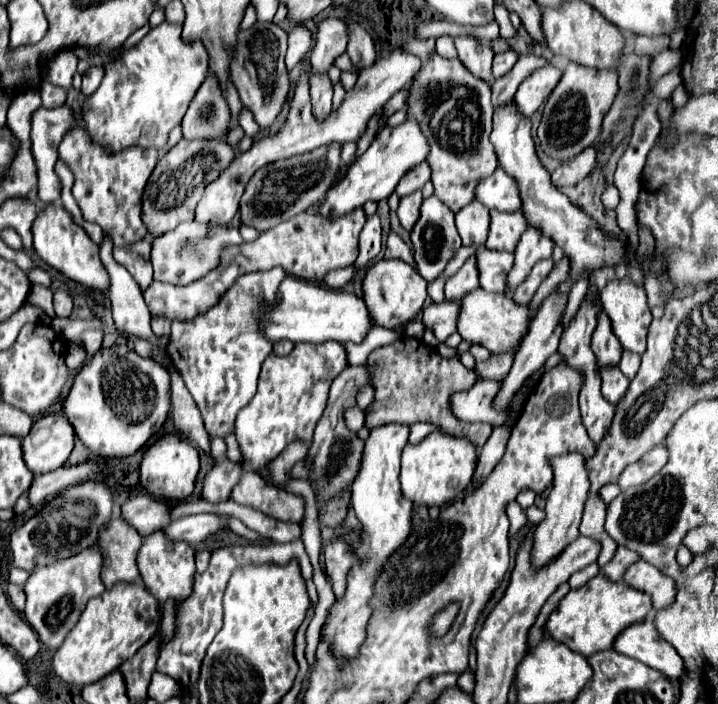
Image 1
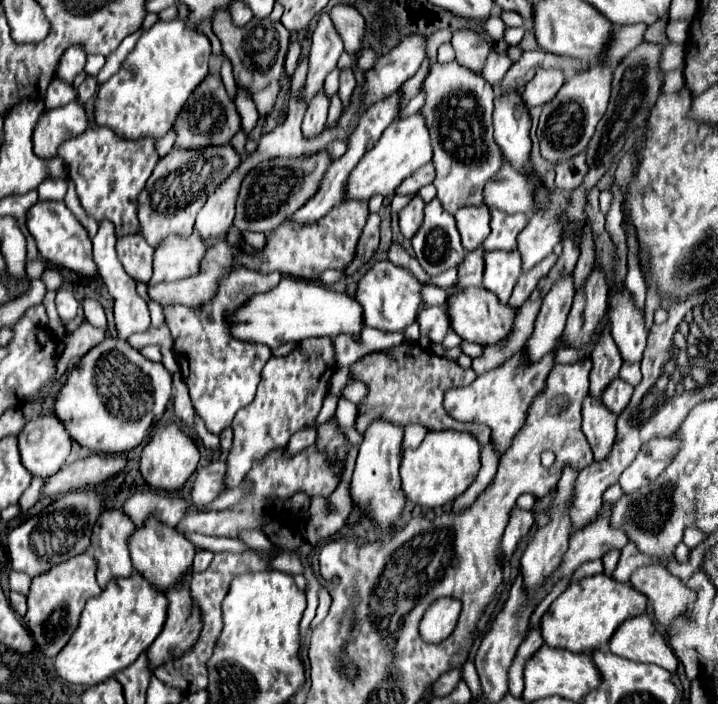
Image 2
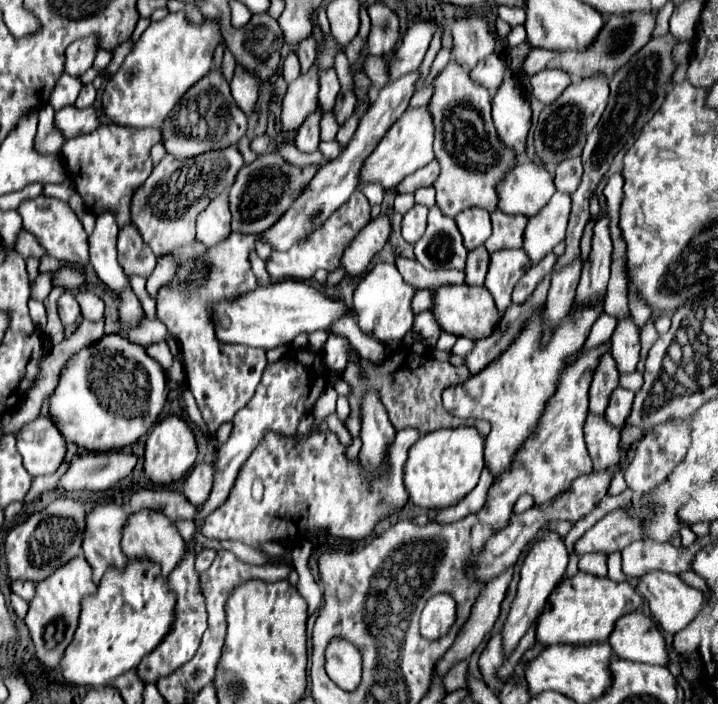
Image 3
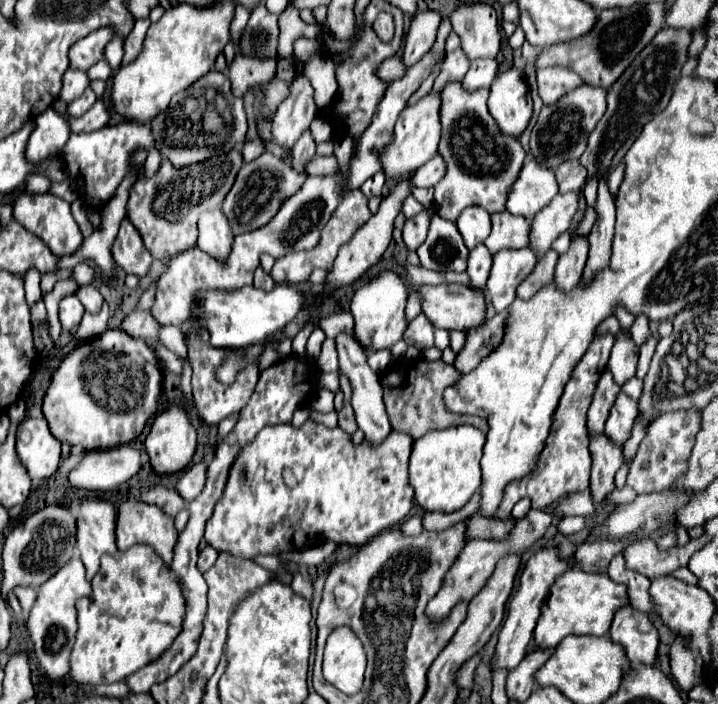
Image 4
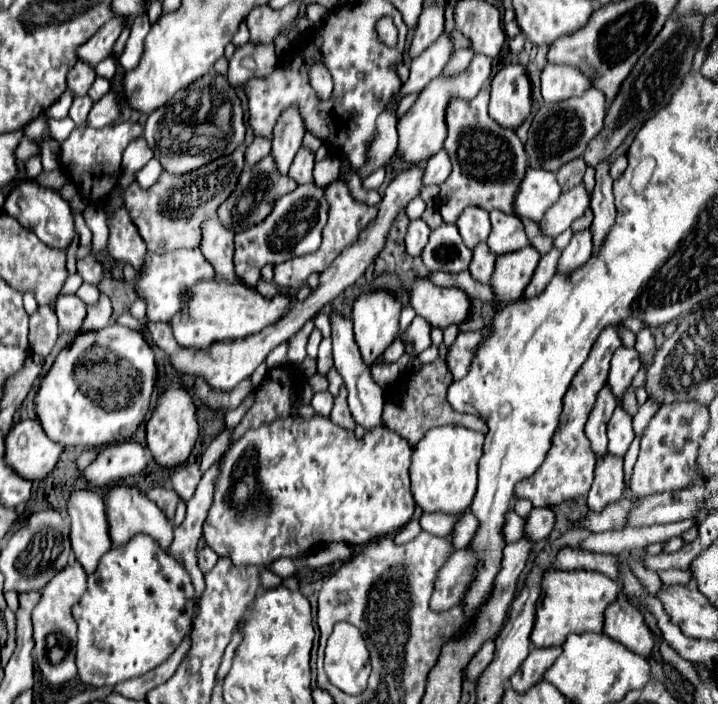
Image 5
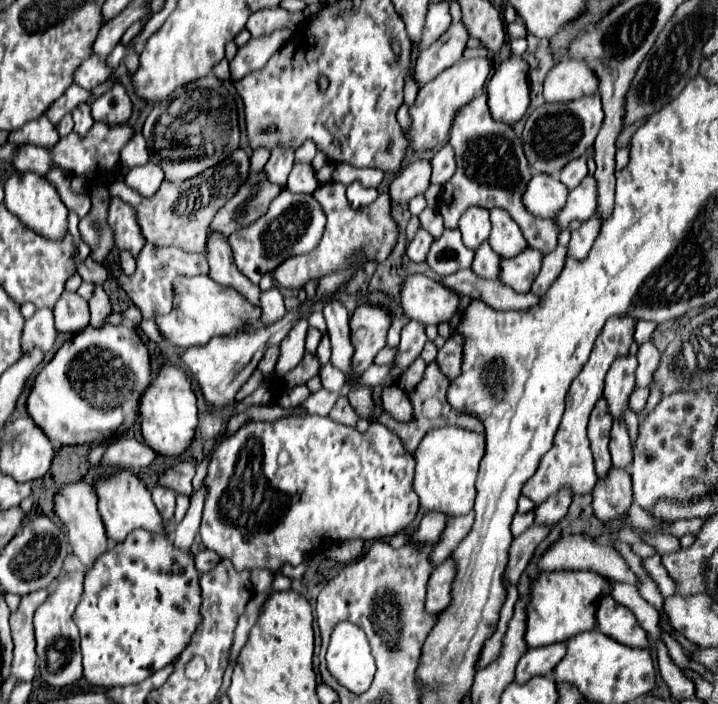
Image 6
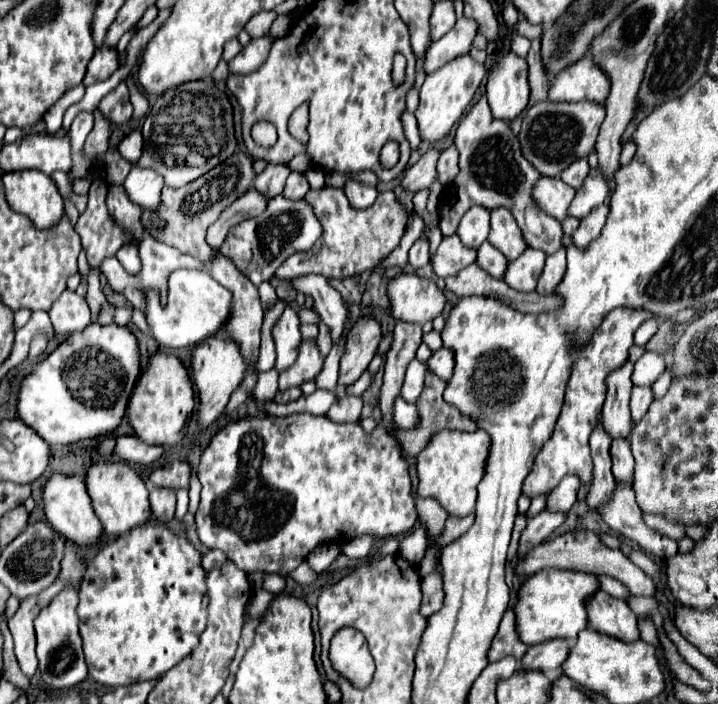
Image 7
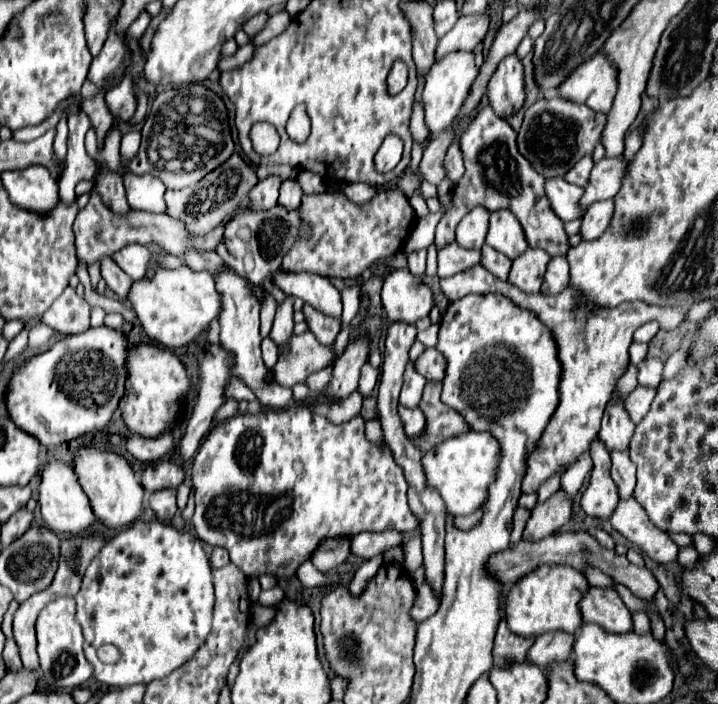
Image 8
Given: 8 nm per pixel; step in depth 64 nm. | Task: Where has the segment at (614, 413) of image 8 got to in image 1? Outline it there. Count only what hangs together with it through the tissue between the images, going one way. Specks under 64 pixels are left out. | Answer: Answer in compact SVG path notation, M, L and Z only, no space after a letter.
M624 278L610 282L600 292L600 298L604 304L604 312L612 322L612 332L620 340L622 348L642 354L646 348L648 326L652 322L644 288Z

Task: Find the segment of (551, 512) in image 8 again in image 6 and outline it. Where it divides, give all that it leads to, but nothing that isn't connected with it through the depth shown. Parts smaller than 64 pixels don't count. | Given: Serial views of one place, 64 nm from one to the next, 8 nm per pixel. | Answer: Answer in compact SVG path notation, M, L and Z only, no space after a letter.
M532 524L524 534L520 534L512 546L510 546L510 560L508 560L508 572L506 578L516 584L522 570L528 566L528 562L532 560L532 554L536 550L536 546L550 534L550 528L544 524Z

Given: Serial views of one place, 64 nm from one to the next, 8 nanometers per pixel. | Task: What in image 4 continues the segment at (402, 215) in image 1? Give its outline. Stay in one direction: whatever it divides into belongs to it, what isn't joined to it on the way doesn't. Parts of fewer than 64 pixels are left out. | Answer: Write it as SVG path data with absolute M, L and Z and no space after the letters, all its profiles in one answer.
M426 212L406 220L406 224L404 224L404 242L406 242L410 252L414 252L416 248L420 248L420 244L424 244L426 234L428 234L428 224L430 224L430 220L428 220Z

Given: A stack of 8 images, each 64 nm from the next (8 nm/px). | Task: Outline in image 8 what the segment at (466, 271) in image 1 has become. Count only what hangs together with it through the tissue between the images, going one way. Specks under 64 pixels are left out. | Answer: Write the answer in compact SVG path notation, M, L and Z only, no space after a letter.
M482 246L482 262L480 262L484 268L488 268L496 278L500 280L506 280L508 278L508 272L510 272L510 266L512 266L512 260L500 252L496 252L494 248L490 246Z

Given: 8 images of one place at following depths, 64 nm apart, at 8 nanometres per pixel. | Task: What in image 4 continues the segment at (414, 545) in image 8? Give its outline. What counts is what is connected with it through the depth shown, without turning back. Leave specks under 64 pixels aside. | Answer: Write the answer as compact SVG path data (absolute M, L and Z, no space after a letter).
M480 490L472 496L472 500L462 508L462 510L456 510L452 514L446 514L446 512L426 512L424 518L422 518L422 524L426 530L436 530L436 532L442 532L444 528L452 526L452 524L458 524L460 520L466 520L468 516L472 516L478 508L478 498L480 498Z

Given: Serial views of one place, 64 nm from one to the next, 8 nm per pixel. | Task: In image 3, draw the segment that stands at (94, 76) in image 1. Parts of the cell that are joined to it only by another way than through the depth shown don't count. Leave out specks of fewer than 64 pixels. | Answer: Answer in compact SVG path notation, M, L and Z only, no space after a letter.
M84 84L84 88L82 88L82 92L80 92L80 96L78 96L78 100L76 100L76 108L88 108L88 106L92 106L94 104L94 100L96 100L96 90L94 90L94 86L92 84Z

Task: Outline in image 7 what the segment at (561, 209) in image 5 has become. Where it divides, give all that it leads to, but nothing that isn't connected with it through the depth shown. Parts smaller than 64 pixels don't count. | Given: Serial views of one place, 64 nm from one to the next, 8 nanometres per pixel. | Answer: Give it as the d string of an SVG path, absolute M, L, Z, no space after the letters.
M600 168L590 170L584 186L576 192L576 198L568 210L570 216L584 218L584 216L588 216L588 212L592 208L596 208L608 200L608 196L612 194L612 188L610 188L610 180L602 174L604 172L600 172Z

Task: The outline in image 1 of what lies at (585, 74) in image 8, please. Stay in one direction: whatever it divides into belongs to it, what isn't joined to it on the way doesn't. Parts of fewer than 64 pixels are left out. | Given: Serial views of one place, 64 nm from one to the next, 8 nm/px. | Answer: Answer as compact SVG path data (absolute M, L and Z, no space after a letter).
M544 66L540 70L536 70L530 78L526 78L514 96L518 110L530 118L540 108L540 104L544 104L548 100L548 96L556 88L560 76L562 76L562 70L558 70L554 66Z

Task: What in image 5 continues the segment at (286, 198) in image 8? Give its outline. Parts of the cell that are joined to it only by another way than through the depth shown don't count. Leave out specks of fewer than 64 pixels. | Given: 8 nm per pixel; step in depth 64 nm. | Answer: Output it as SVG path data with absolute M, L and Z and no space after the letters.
M300 148L296 158L294 158L294 162L292 162L292 166L290 166L288 176L292 176L292 180L296 180L298 186L314 184L312 170L314 170L314 154L310 150Z

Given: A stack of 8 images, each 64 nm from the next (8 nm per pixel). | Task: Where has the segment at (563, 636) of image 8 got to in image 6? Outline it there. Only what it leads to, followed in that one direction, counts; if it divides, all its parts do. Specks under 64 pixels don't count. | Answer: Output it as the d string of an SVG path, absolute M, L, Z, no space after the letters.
M550 644L544 648L528 648L528 652L520 658L516 668L516 682L524 684L532 676L552 676L552 668L564 658L566 644Z

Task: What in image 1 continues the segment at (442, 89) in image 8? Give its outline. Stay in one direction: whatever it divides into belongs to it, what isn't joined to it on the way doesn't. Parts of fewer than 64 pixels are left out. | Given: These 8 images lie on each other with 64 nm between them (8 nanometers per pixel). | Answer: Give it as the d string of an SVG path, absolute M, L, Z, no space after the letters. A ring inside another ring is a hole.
M514 50L494 54L494 62L492 62L492 76L494 76L494 80L504 76L516 64L516 60L518 60L518 54ZM408 118L400 126L384 126L372 146L352 164L352 168L346 172L346 176L332 188L332 192L326 194L326 200L320 208L320 216L338 218L350 212L352 208L358 208L366 204L368 200L382 200L388 198L402 176L406 176L416 164L422 164L428 158L428 142L424 134L420 132L420 124L416 120Z

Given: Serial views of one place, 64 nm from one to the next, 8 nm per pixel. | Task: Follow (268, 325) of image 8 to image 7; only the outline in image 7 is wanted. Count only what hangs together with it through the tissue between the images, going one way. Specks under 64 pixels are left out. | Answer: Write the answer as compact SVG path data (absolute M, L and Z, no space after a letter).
M264 281L258 287L258 291L263 310L265 311L269 307L271 307L277 300L275 288L269 281Z

